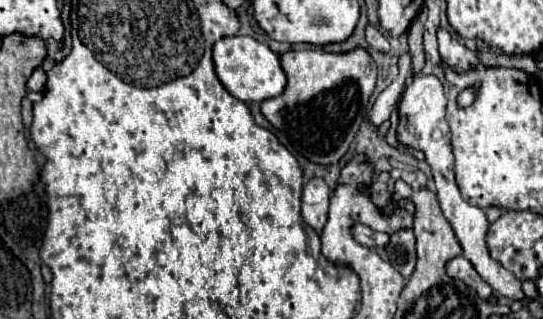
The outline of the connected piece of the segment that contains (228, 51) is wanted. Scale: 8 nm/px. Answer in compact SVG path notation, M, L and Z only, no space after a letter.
M226 36L214 44L214 66L224 88L242 102L262 102L280 96L286 86L286 74L278 54L252 36Z

